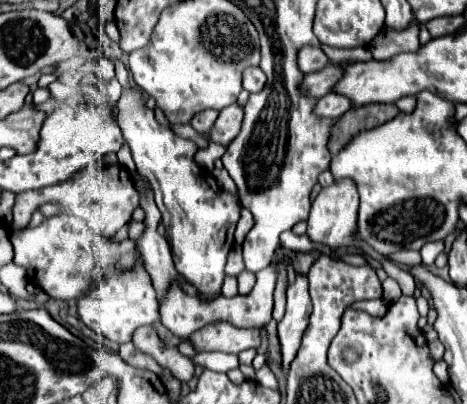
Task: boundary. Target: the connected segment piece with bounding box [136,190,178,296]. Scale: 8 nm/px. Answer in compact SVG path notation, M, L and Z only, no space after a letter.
M150 190L140 196L140 206L146 212L146 220L144 220L146 230L136 240L136 244L138 244L138 252L142 256L144 268L152 278L152 284L158 296L162 296L164 290L170 286L170 282L178 276L178 272L172 264L172 252L170 252L168 240L156 232L156 226L160 222L160 210L156 208L154 196Z

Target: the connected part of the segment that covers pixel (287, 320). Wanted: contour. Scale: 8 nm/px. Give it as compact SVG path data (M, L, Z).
M294 272L294 280L288 286L288 302L286 302L286 314L278 322L278 338L282 344L282 364L284 370L288 370L290 362L294 360L300 338L306 330L308 316L312 312L310 296L308 296L308 276Z

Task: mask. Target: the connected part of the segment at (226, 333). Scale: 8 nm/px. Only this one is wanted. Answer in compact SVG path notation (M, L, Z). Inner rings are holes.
M224 320L208 324L192 334L192 342L198 342L200 350L240 354L246 348L258 348L262 342L262 328L236 328Z

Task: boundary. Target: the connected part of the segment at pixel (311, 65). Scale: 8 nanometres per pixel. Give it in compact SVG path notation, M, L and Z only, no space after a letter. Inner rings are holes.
M304 46L298 52L298 66L302 72L310 74L310 72L318 72L320 68L324 68L328 64L328 56L316 48L316 46Z

